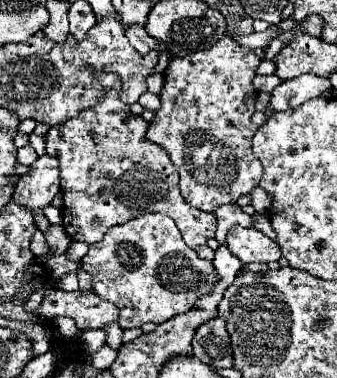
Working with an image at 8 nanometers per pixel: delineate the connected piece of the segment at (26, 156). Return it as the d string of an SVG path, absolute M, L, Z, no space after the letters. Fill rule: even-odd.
M23 146L23 148L19 148L19 152L17 152L17 162L19 164L33 164L37 160L37 152L33 150L33 146Z

